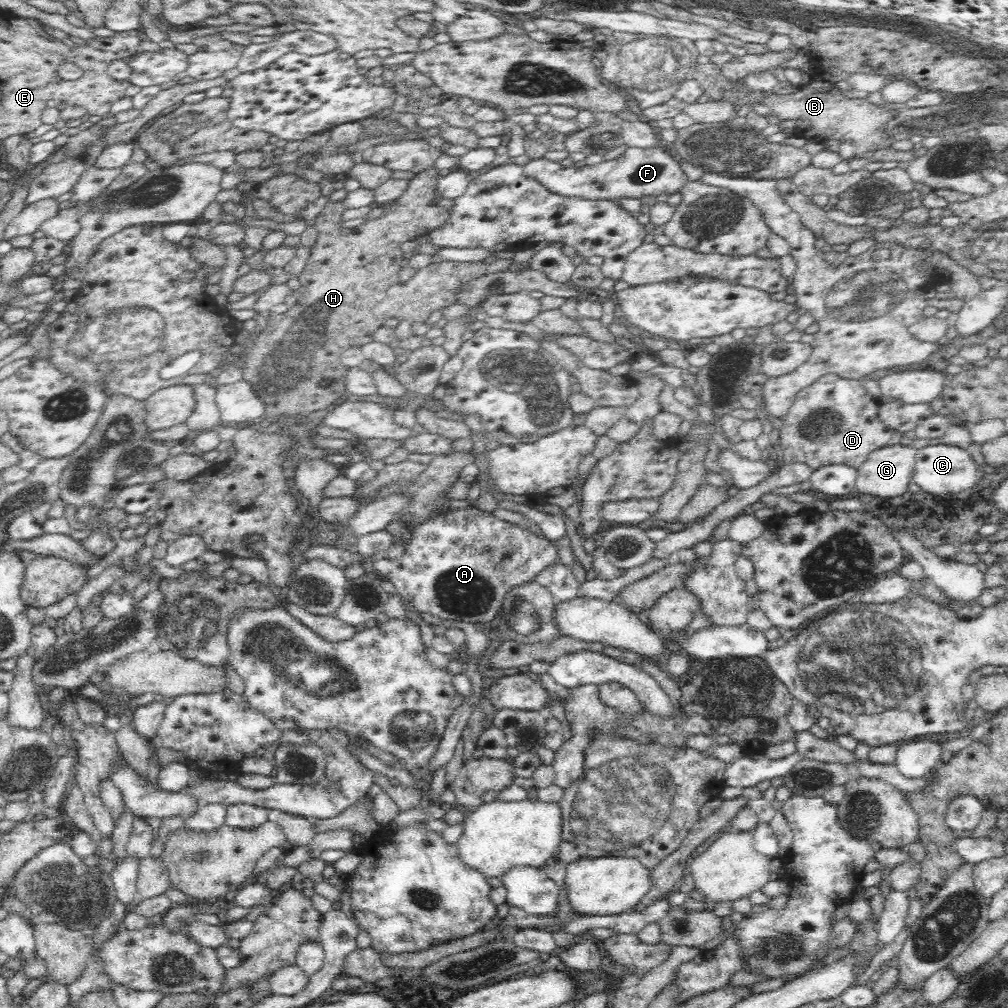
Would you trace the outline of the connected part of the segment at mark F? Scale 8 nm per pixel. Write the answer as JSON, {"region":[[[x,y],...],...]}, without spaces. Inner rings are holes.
{"region":[[[663,145],[645,149],[628,147],[616,159],[604,160],[596,165],[584,165],[581,168],[564,167],[542,156],[524,164],[523,169],[527,176],[541,182],[542,186],[554,191],[554,194],[579,195],[585,199],[606,199],[614,202],[623,197],[639,199],[642,196],[671,195],[679,192],[686,182],[701,179],[706,172],[701,166],[696,168],[684,160],[681,164],[678,163]]]}

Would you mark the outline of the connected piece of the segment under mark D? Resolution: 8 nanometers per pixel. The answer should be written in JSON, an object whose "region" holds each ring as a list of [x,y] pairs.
{"region":[[[828,374],[818,378],[804,390],[800,390],[787,413],[781,418],[782,427],[779,433],[778,452],[785,463],[804,463],[813,471],[830,466],[845,464],[858,469],[869,454],[885,446],[900,444],[902,432],[894,431],[878,418],[881,403],[872,399],[865,390],[863,381],[844,379],[836,374]]]}

